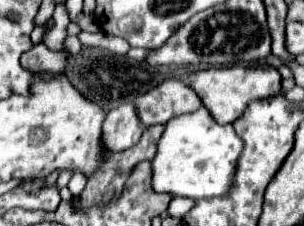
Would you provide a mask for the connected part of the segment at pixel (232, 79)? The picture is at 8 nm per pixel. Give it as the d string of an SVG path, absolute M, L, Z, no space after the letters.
M225 66L225 68L207 68L197 70L191 74L189 88L197 92L203 106L211 112L213 120L219 124L231 124L239 118L245 106L255 98L269 98L281 92L281 76L279 72L269 66Z

